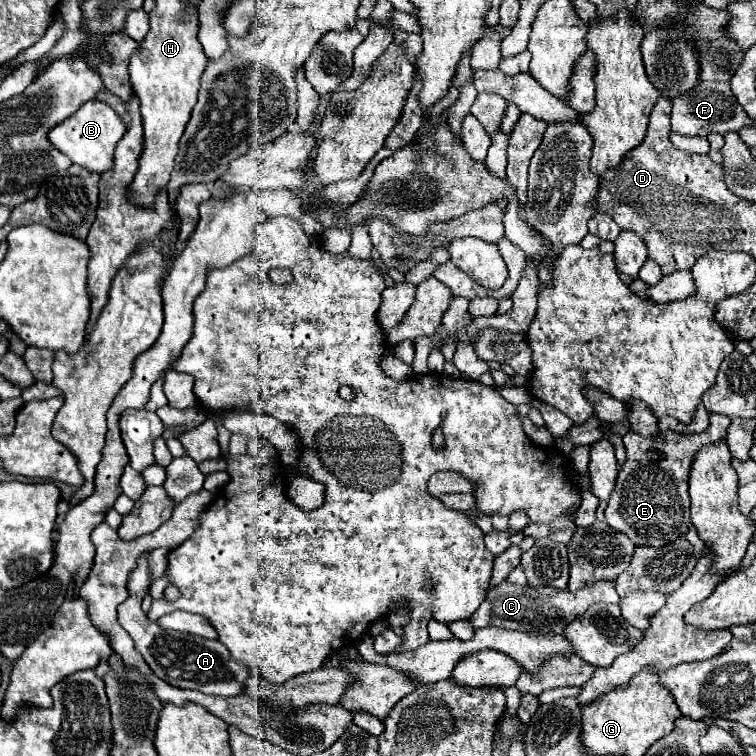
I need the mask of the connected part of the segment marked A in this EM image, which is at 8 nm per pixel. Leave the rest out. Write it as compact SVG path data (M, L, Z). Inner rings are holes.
M143 552L143 556L137 560L137 568L129 572L129 580L127 580L129 598L123 604L119 604L119 608L117 608L119 624L133 638L137 652L145 658L149 668L167 684L173 684L177 688L199 690L199 692L213 694L213 696L241 694L245 680L249 678L249 672L239 662L231 660L227 648L223 648L223 644L219 644L219 640L207 640L201 636L191 636L187 632L163 630L155 622L147 620L147 615L141 610L141 602L151 586L151 570L149 570L149 562L147 562L149 554L151 552ZM171 670L175 670L177 676L171 676Z

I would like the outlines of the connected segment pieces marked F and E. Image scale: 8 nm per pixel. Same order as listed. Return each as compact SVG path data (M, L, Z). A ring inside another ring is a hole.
M699 80L695 88L687 90L685 94L679 94L671 100L671 128L677 134L683 136L707 136L711 132L739 132L743 126L755 124L741 108L741 104L735 100L729 82L703 82Z
M711 414L711 426L701 434L675 434L661 432L657 438L645 438L635 432L623 436L627 462L623 464L617 484L605 508L605 522L611 528L627 534L635 546L661 548L681 536L693 526L689 520L689 470L695 454L709 444L721 442L727 436L731 418Z

